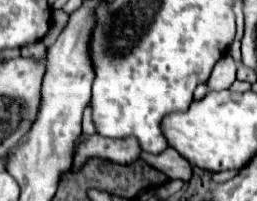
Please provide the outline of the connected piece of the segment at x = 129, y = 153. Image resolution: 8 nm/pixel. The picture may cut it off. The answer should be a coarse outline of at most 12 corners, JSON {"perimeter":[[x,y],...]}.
{"perimeter":[[94,133],[76,151],[74,169],[86,157],[132,163],[142,149],[134,137]]}

